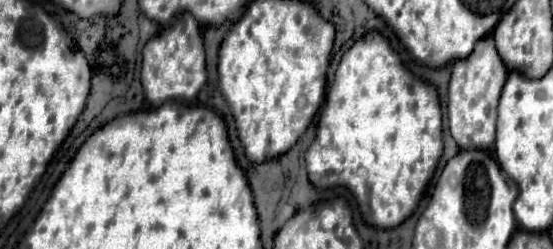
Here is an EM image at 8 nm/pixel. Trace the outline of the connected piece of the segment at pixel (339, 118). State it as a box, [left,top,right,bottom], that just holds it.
[305,31,441,229]

